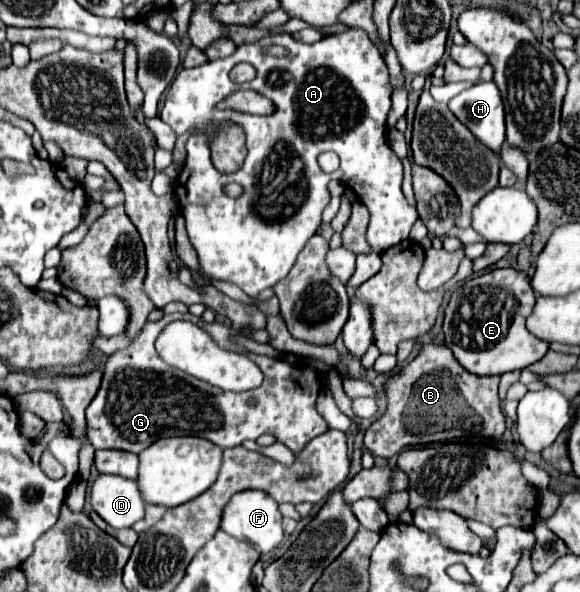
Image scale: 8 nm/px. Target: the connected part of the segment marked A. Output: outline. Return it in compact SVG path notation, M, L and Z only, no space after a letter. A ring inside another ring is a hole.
M342 31L336 35L326 35L324 39L312 45L294 41L290 35L264 37L256 43L240 45L226 59L208 61L194 69L182 69L166 93L164 107L160 113L162 121L166 121L178 135L182 135L188 129L198 127L200 121L228 119L244 127L246 147L248 147L248 157L242 169L236 173L224 175L216 171L210 161L210 147L208 147L210 133L206 129L200 129L196 135L190 135L186 141L188 157L180 173L180 177L188 177L184 183L186 193L178 193L176 197L180 203L180 211L186 219L188 237L198 253L200 273L214 275L212 279L218 279L218 281L234 283L242 291L246 291L246 295L252 295L252 297L268 287L274 287L292 269L298 253L304 249L308 239L320 227L322 211L330 199L330 193L328 193L330 179L340 179L344 185L350 185L358 201L362 201L368 207L370 211L368 243L372 245L374 251L382 253L406 241L414 221L418 219L418 213L404 199L404 193L400 189L402 163L396 157L396 153L390 149L388 139L386 139L386 129L388 129L386 119L390 111L390 95L392 95L392 87L388 81L388 67L366 31ZM274 43L280 43L282 47L286 47L290 51L290 57L286 59L262 57L262 47L268 47ZM242 61L252 63L256 67L256 77L250 83L236 85L230 81L228 73L236 63L242 63ZM240 89L254 89L270 97L276 105L274 113L260 117L260 115L244 115L236 111L216 109L216 103L220 99ZM292 151L296 153L298 167L292 167ZM324 151L340 153L340 169L336 173L324 173L320 167L316 167L316 157ZM228 183L238 183L244 189L242 195L240 197L226 195L224 185Z

